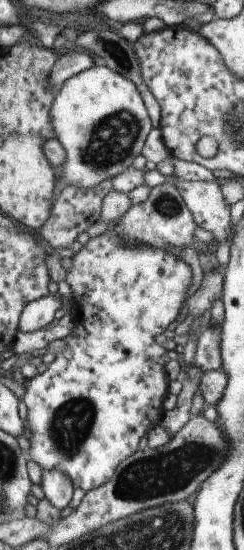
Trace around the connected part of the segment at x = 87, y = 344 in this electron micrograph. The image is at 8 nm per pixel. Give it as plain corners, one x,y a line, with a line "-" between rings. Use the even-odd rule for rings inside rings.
112,227
107,228
102,234
89,238
85,245
79,245
79,251
69,258
72,261
72,269
67,270
66,281
72,292
72,306
68,310
73,318
74,330
65,338
66,348
56,354
55,360
47,365
47,369
26,380
26,392
21,397
21,403
27,407
27,422
31,430
31,448
29,448
29,457
33,462
37,462
42,470
59,470
67,478
71,478
74,488
81,488
83,492
89,492
94,488
99,488
107,483
107,480
113,476
115,469
122,460
137,451
137,446
149,430
159,424
164,415
163,402
168,396
169,379
165,371
167,360
163,360
165,350
157,344
156,336
167,335
167,331
174,328
172,322
177,320
181,313
182,304
187,300
186,294
193,284
193,270
186,261
172,254
172,252
163,252
163,248
151,248
147,244
123,244
119,236
115,234

